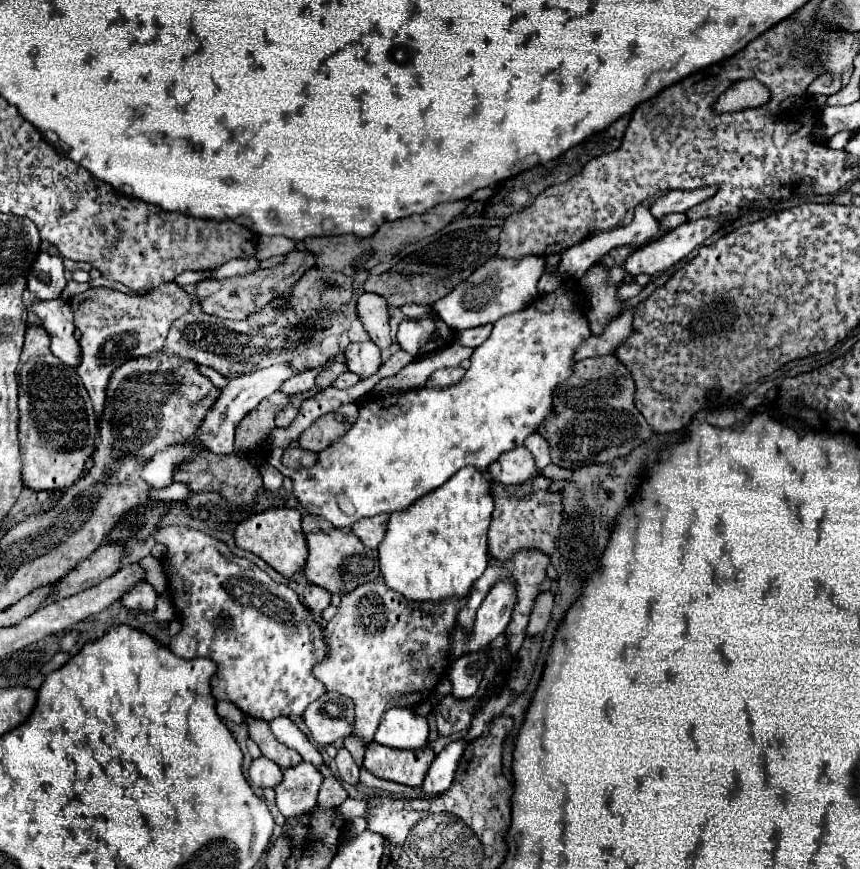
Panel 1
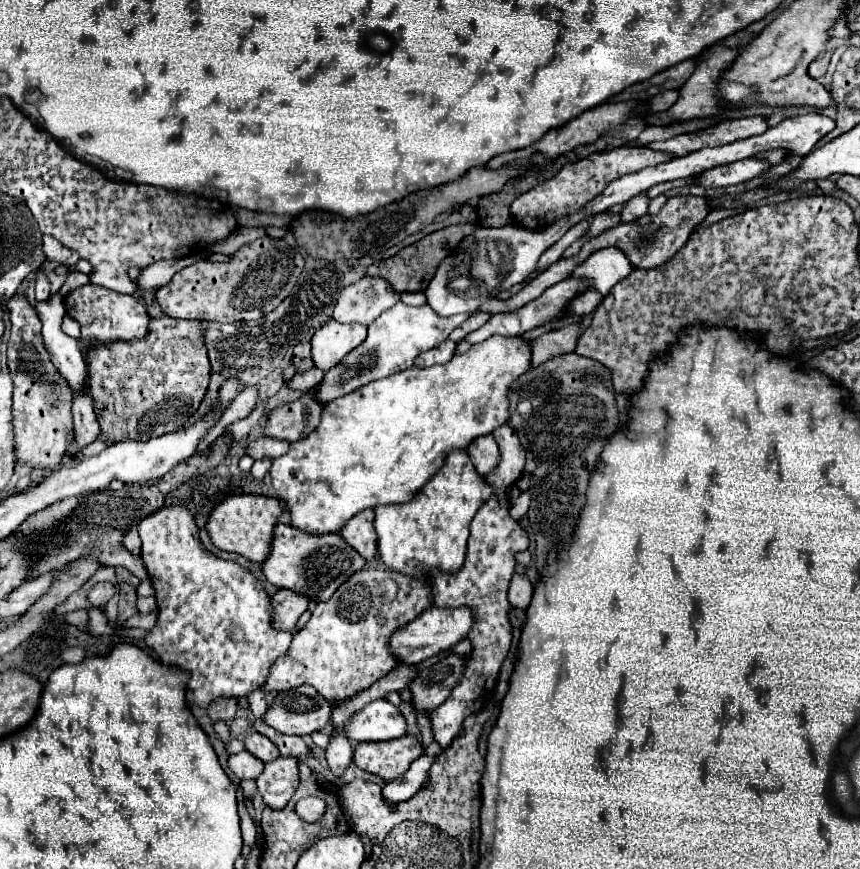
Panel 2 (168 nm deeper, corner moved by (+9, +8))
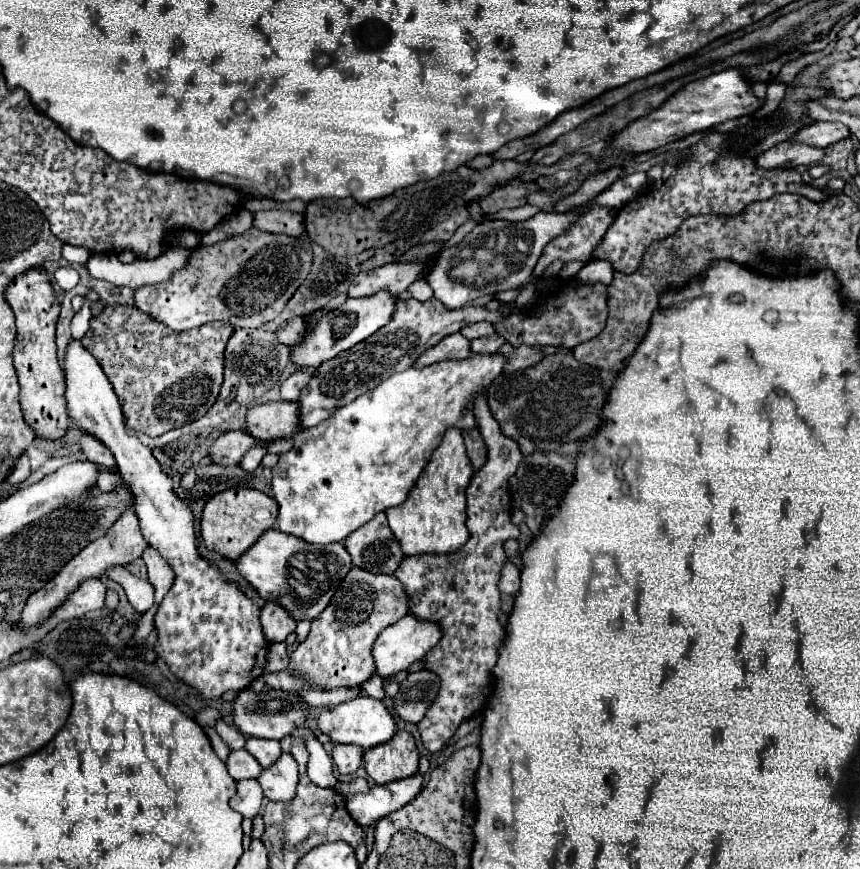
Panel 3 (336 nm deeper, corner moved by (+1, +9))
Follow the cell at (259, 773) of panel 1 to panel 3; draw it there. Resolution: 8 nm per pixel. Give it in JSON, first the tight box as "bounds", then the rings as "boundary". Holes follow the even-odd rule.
{"bounds":[226,750,262,780],"boundary":[[[236,750],[230,752],[228,760],[226,760],[226,768],[228,774],[234,780],[244,780],[244,778],[258,778],[258,774],[262,772],[262,766],[254,760],[254,756],[250,756],[246,750]]]}

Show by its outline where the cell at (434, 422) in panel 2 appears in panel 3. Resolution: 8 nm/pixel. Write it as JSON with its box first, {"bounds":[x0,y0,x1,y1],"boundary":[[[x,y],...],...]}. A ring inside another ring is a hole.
{"bounds":[272,354,504,544],"boundary":[[[474,354],[466,360],[446,360],[426,368],[408,368],[406,372],[398,372],[384,380],[372,392],[342,406],[318,426],[296,432],[292,450],[282,454],[272,468],[272,498],[278,504],[276,528],[284,534],[308,540],[310,544],[344,542],[344,538],[372,520],[378,512],[402,504],[414,488],[414,480],[418,480],[430,460],[430,454],[438,448],[446,428],[456,426],[468,430],[476,426],[472,408],[468,406],[478,392],[486,392],[486,386],[502,372],[504,364],[504,356]]]}

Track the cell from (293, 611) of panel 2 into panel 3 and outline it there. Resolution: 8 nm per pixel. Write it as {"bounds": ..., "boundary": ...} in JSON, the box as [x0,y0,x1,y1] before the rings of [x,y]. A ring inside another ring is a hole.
{"bounds":[260,602,296,642],"boundary":[[[266,602],[262,606],[260,624],[268,642],[284,642],[286,636],[292,634],[296,628],[296,622],[288,616],[288,612],[274,602]]]}

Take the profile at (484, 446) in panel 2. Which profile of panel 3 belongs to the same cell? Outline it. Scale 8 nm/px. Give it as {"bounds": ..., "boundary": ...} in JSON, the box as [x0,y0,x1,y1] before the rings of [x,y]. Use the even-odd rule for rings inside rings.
{"bounds":[462,428,486,470],"boundary":[[[476,428],[464,430],[462,438],[464,438],[464,444],[466,444],[466,454],[472,462],[472,468],[480,470],[480,466],[486,462],[486,450],[484,450],[484,442],[482,442],[480,432]]]}

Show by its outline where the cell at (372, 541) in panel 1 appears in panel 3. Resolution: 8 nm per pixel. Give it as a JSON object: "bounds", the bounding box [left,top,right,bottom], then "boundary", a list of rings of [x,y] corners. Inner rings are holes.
{"bounds":[344,514,404,574],"boundary":[[[376,514],[366,526],[360,526],[344,540],[346,552],[354,560],[354,566],[374,574],[394,574],[404,560],[404,552],[394,540],[386,514]]]}

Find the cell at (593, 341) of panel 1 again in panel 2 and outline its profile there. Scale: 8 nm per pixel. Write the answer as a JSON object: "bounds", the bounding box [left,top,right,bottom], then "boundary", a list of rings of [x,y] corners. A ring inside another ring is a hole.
{"bounds":[532,323,582,367],"boundary":[[[570,323],[568,327],[548,331],[532,341],[532,365],[536,367],[542,361],[548,361],[550,357],[570,353],[574,351],[574,345],[578,343],[578,337],[582,335],[580,323]]]}

